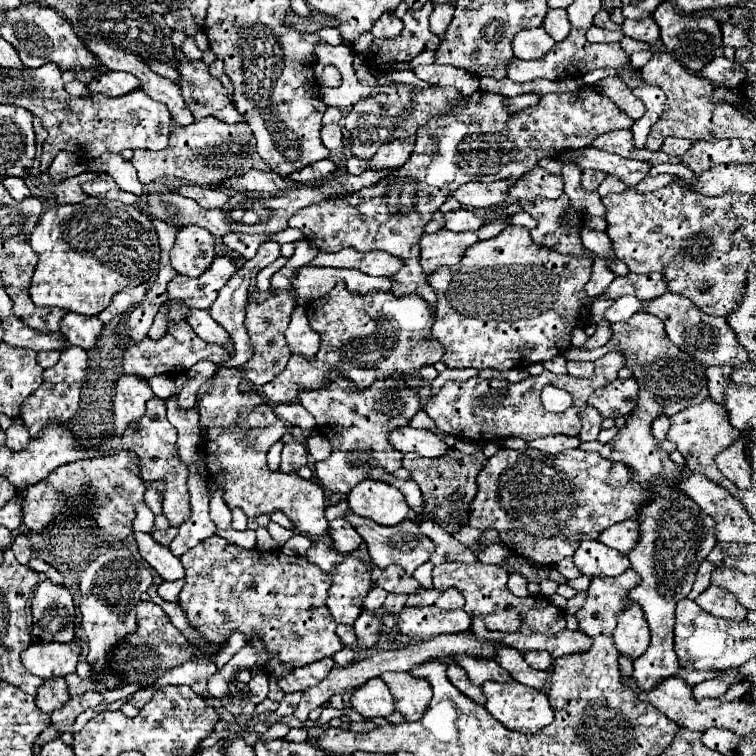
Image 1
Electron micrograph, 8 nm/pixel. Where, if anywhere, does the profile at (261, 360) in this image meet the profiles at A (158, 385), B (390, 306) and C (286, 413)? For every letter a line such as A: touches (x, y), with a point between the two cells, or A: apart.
A: apart
B: touches (277, 374)
C: apart

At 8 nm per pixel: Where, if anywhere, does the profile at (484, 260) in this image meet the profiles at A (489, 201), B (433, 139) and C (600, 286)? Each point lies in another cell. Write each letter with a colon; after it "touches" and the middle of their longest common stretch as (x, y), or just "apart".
A: apart
B: touches (431, 289)
C: touches (587, 282)

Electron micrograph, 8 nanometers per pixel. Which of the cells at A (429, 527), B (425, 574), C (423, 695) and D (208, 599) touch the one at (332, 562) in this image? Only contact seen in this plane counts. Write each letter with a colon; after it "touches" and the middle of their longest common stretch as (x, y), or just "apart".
A: apart
B: apart
C: apart
D: touches (328, 589)

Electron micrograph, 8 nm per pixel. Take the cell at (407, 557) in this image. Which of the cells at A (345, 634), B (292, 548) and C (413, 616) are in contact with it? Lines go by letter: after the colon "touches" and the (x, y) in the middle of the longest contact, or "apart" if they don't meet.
A: apart
B: apart
C: apart

